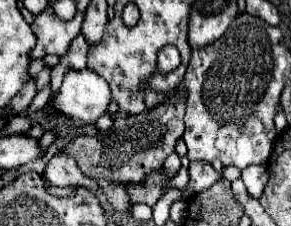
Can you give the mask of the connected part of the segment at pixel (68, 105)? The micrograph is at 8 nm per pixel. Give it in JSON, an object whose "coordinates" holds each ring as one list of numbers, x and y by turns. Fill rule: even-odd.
{"coordinates":[[86,68,66,74,60,92,52,98,52,106,60,114,80,124,94,124,102,114,108,112,110,100,112,92,108,82]]}

